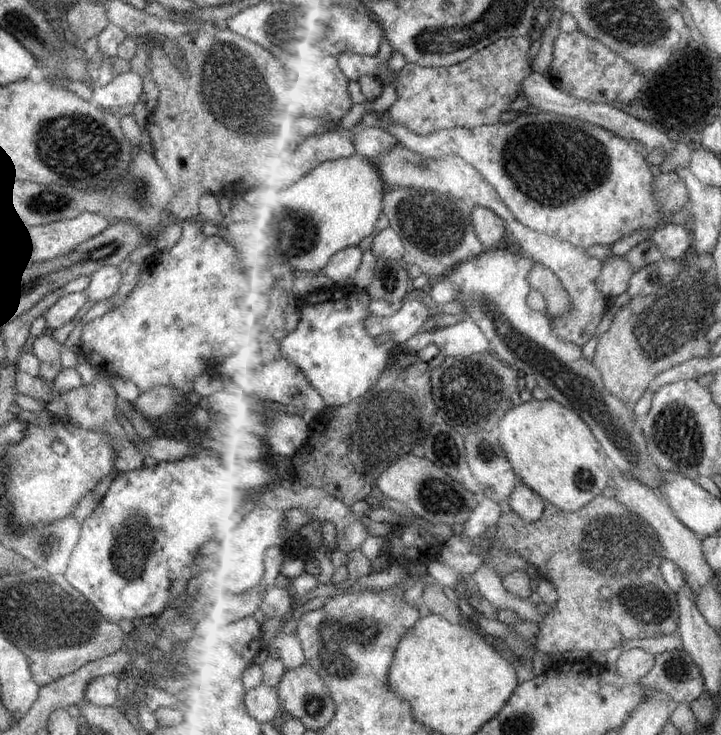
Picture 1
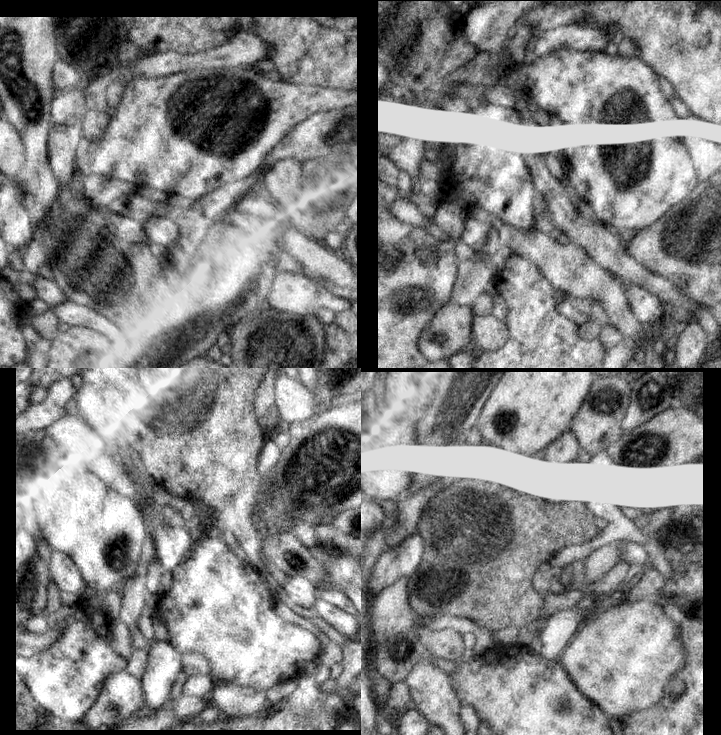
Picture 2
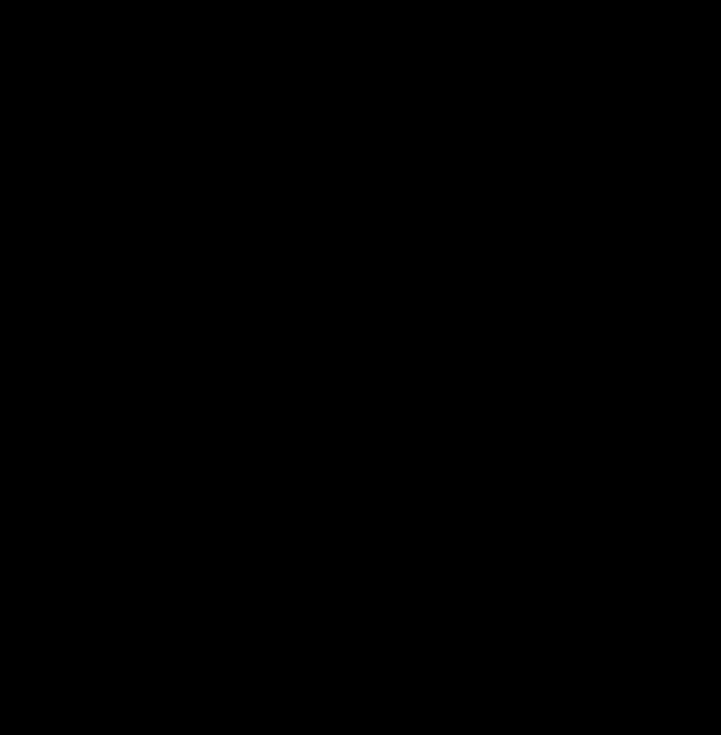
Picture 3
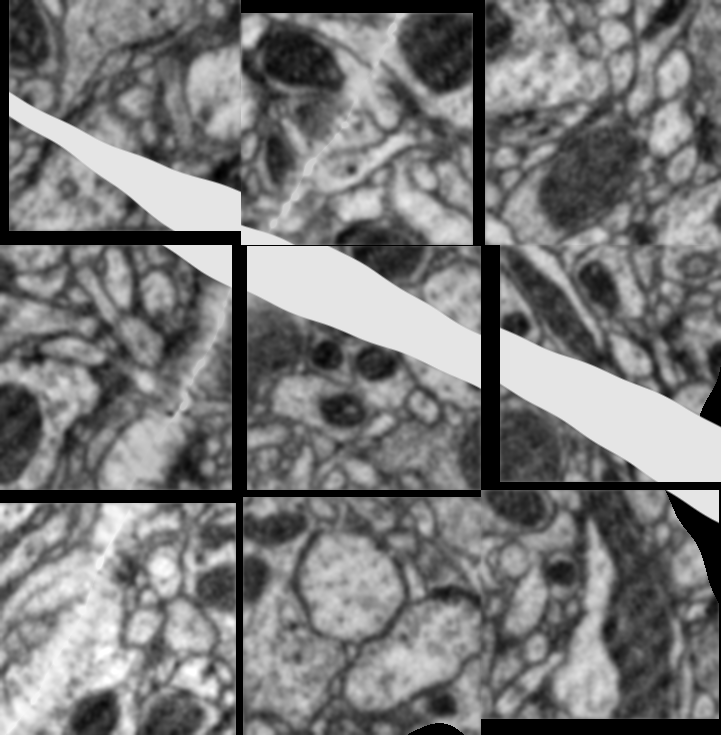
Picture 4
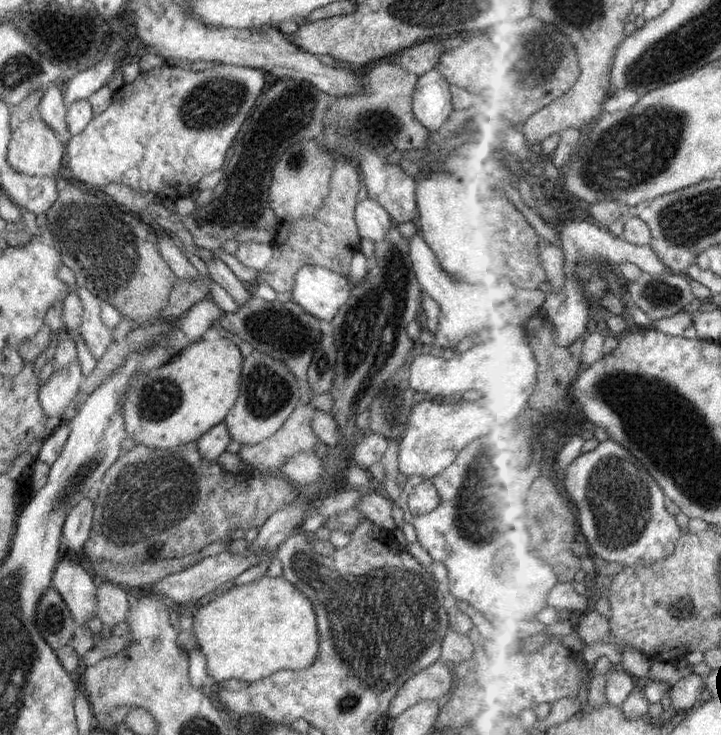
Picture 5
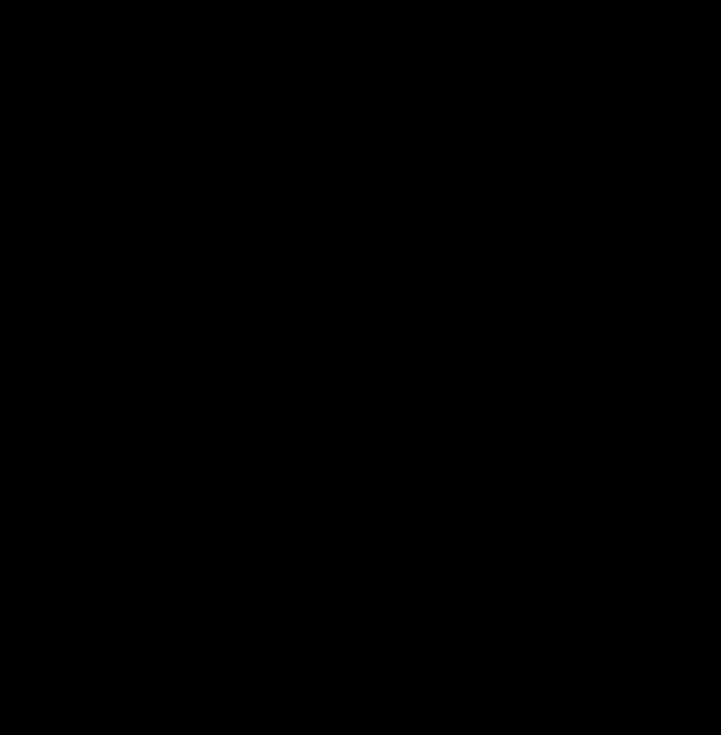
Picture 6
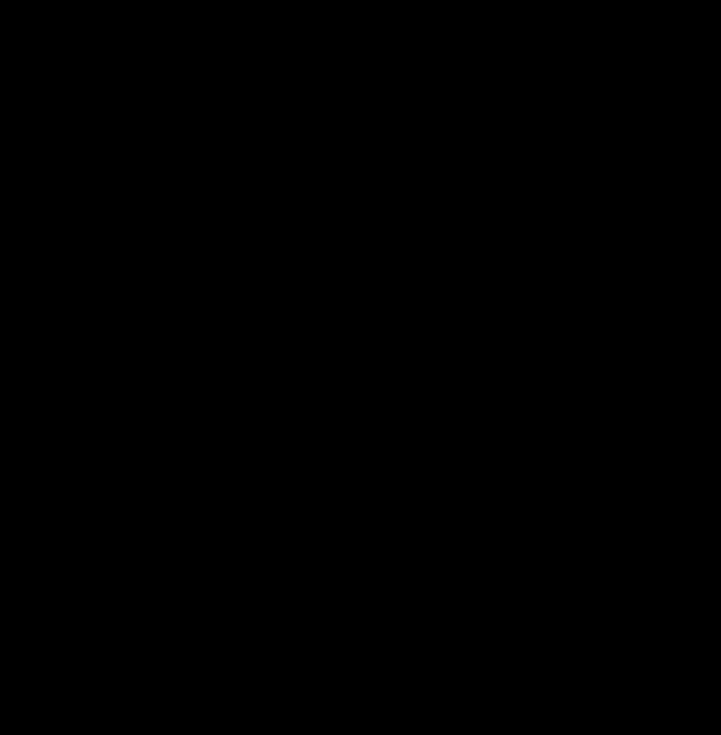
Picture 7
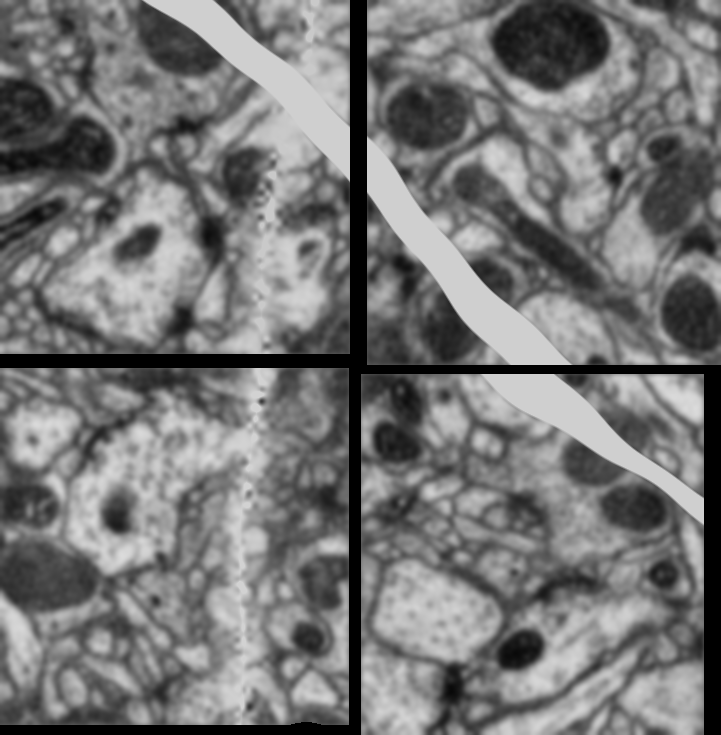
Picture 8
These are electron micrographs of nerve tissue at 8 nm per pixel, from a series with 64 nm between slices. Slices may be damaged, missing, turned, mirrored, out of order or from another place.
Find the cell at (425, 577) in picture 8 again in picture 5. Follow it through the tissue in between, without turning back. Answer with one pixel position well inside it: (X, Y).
(252, 631)

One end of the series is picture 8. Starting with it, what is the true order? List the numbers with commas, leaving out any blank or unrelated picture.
8, 1, 2, 4, 5

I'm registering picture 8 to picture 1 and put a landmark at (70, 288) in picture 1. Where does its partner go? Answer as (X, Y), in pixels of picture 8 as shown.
(31, 246)

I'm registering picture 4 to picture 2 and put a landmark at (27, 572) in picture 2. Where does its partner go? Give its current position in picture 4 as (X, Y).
(283, 150)

